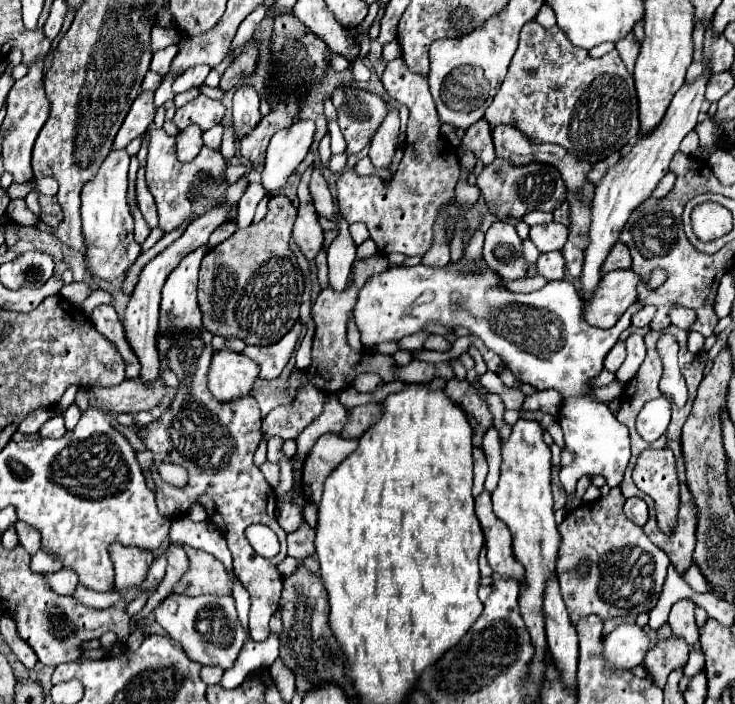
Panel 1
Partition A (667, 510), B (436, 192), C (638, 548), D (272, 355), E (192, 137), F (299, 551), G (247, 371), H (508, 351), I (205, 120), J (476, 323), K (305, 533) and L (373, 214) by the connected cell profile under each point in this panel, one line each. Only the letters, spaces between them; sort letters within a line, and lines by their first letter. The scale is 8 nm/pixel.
A
B L
C
D
E
F K
G
H J
I

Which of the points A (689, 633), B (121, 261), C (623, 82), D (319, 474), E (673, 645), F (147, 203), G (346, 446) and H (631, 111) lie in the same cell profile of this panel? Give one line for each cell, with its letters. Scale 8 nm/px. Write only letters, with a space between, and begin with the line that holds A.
A
B
C H
D G
E
F

